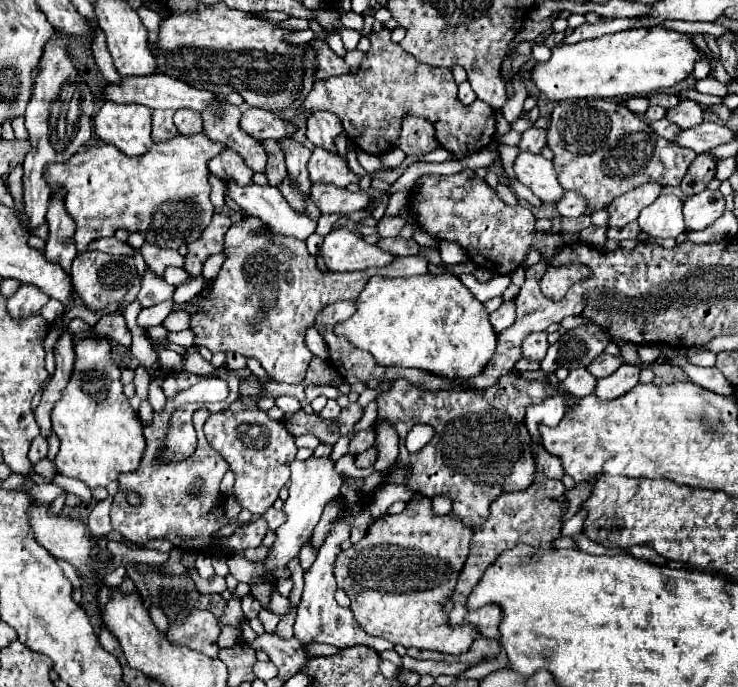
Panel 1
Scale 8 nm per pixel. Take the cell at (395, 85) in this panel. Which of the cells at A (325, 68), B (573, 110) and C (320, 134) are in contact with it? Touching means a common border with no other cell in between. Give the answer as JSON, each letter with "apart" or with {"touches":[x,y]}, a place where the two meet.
{"A":{"touches":[332,76]},"B":"apart","C":{"touches":[330,112]}}

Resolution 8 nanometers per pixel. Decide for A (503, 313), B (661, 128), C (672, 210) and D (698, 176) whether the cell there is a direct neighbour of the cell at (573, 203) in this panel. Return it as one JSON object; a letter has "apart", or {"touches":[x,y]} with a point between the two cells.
{"A":"apart","B":"apart","C":"apart","D":"apart"}

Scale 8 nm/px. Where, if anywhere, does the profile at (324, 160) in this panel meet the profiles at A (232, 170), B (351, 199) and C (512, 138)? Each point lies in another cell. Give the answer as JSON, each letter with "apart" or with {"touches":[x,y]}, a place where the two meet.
{"A":"apart","B":{"touches":[330,183]},"C":"apart"}

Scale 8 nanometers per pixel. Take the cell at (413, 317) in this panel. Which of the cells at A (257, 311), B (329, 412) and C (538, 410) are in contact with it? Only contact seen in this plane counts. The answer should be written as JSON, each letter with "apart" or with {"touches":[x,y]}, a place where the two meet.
{"A":{"touches":[387,276]},"B":"apart","C":"apart"}

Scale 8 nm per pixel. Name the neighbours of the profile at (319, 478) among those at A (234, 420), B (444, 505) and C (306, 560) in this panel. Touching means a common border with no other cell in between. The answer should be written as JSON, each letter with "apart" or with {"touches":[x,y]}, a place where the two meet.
{"A":{"touches":[289,469]},"B":"apart","C":{"touches":[301,547]}}

